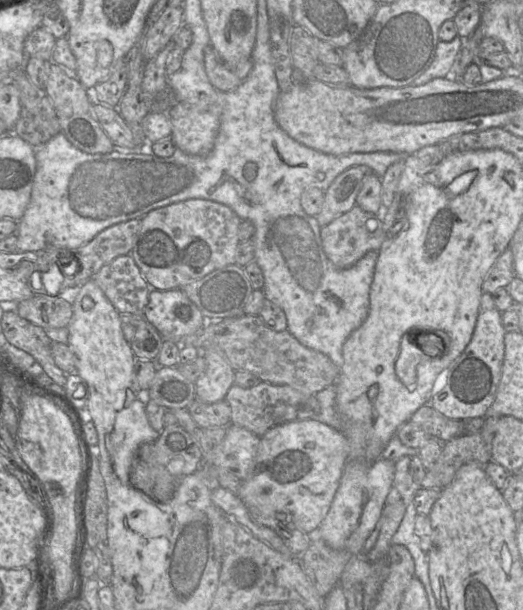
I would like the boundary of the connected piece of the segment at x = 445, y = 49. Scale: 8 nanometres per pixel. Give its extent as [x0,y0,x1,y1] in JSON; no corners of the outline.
[410,36,462,86]

